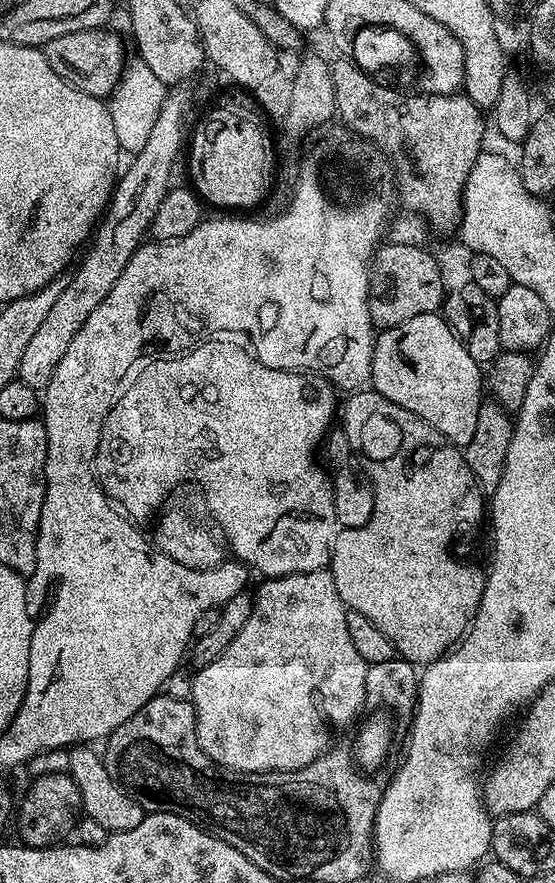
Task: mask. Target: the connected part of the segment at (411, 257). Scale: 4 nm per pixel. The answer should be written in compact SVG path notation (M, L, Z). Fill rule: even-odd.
M385 243L383 247L370 264L368 309L373 325L393 328L395 324L406 322L406 318L418 318L418 314L439 313L446 295L446 281L439 272L437 257L424 246Z

